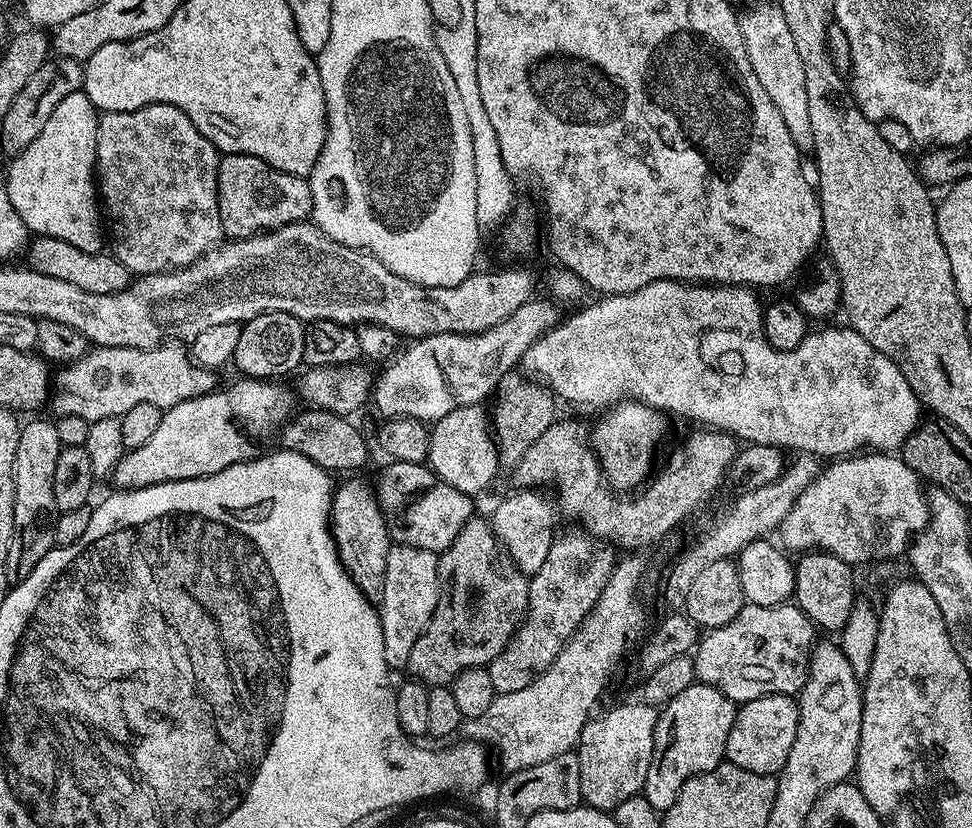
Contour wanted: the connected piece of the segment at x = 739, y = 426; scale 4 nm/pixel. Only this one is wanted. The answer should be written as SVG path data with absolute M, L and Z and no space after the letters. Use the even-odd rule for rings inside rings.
M655 280L646 286L642 286L636 292L627 292L621 296L604 296L597 304L592 304L589 308L584 308L581 312L576 313L570 317L569 320L564 319L557 323L555 328L550 329L546 334L542 334L542 338L538 338L538 342L534 342L534 346L530 346L530 350L524 352L524 357L520 359L519 367L524 368L523 375L531 378L533 381L539 382L552 393L553 397L559 398L561 401L569 400L572 404L604 404L603 406L610 406L615 402L626 399L639 400L641 404L648 404L651 408L659 408L665 414L673 412L676 416L685 416L688 420L697 420L697 425L707 426L712 430L719 430L721 432L729 432L731 436L736 437L737 441L744 444L761 444L762 446L774 446L775 448L782 448L785 450L795 450L800 454L807 454L817 458L847 458L853 454L859 453L861 450L875 450L878 452L886 452L889 454L895 453L897 450L903 448L906 438L916 428L916 425L921 423L922 405L919 398L914 394L914 390L910 390L910 382L906 382L906 378L902 374L902 370L898 370L898 366L894 366L894 362L890 362L890 358L886 358L886 354L882 354L878 350L874 350L874 346L870 346L870 342L866 342L866 338L862 338L862 334L858 334L851 326L843 326L844 328L824 328L821 332L816 330L809 331L808 336L798 346L794 346L794 350L783 352L774 346L770 346L770 342L766 342L764 337L764 308L760 300L755 296L757 293L751 287L741 286L738 284L690 284L678 280Z

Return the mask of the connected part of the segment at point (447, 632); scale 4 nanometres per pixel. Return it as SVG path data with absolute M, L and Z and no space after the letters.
M473 518L468 520L466 526L462 526L458 538L454 538L452 545L444 552L439 553L438 559L440 562L438 566L438 574L440 575L438 606L434 606L434 614L430 618L426 630L420 635L418 642L414 642L414 650L410 650L407 666L407 671L425 686L448 686L451 685L453 678L458 674L462 674L462 670L483 668L488 665L491 660L498 658L498 654L502 654L502 650L512 641L513 634L517 632L521 624L524 623L524 617L528 615L529 577L525 573L520 572L516 563L508 557L508 553L504 551L500 541L496 539L496 533L492 531L492 525L487 519L479 520L479 518Z

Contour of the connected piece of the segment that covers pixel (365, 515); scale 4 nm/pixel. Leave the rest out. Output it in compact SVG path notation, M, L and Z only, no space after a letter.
M348 478L344 485L332 493L332 514L330 527L336 552L344 569L362 590L367 600L378 602L384 593L386 582L386 554L390 547L388 527L380 509L380 502L371 491L368 492L358 481Z

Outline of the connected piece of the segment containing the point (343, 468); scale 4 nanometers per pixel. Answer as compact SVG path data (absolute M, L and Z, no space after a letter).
M309 407L308 412L297 411L292 419L288 421L278 432L279 438L284 439L283 447L290 452L297 452L306 458L310 458L310 462L314 462L318 466L322 466L330 474L336 472L348 472L344 474L352 474L355 468L360 468L368 460L368 444L364 441L364 436L351 423L349 417L339 416L336 412L328 412L324 408Z

